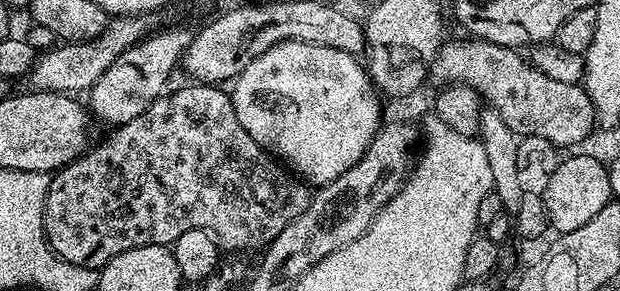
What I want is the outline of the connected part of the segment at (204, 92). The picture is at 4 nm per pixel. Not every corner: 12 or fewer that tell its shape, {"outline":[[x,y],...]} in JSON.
{"outline":[[194,82],[50,178],[45,238],[100,269],[187,229],[268,247],[311,198]]}

